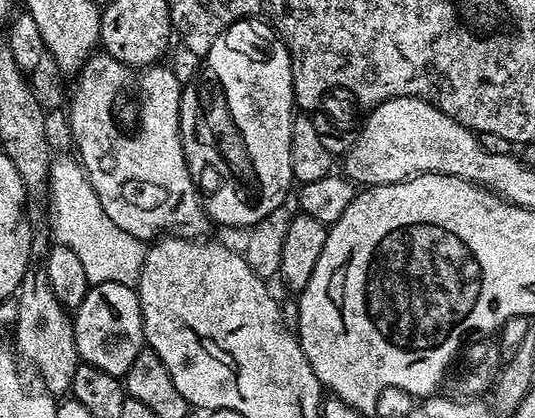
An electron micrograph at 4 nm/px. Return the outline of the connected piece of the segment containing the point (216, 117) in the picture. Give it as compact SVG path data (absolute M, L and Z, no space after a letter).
M251 16L248 18L239 18L237 22L232 23L231 26L226 27L221 34L217 34L214 37L214 43L208 48L208 52L201 59L198 73L194 75L193 79L185 83L182 99L180 100L180 108L178 109L178 119L180 120L180 136L182 137L182 151L186 157L186 163L190 169L190 175L194 178L194 184L198 187L199 195L205 205L207 215L211 219L214 218L222 226L243 226L243 228L249 228L255 226L260 220L264 220L264 216L268 216L268 212L273 210L283 209L284 203L282 201L286 198L286 193L289 192L290 186L292 190L292 183L294 182L294 173L292 172L292 164L290 163L290 137L292 136L292 128L294 127L294 119L296 117L296 103L294 100L294 77L292 76L292 70L294 68L293 62L290 60L290 50L286 47L285 42L276 33L275 27L271 25L269 21L263 20L258 16Z

